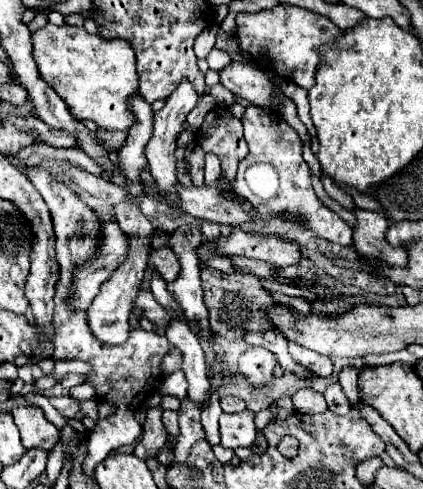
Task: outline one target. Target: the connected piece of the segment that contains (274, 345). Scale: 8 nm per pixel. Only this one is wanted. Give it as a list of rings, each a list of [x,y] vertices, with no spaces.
[[[247,332],[243,336],[243,340],[247,344],[251,344],[251,346],[263,346],[269,352],[273,352],[283,370],[291,370],[297,376],[311,376],[303,368],[299,368],[299,364],[293,364],[293,358],[291,358],[291,354],[287,350],[287,340],[285,340],[285,336],[281,332],[255,332],[255,334]]]

